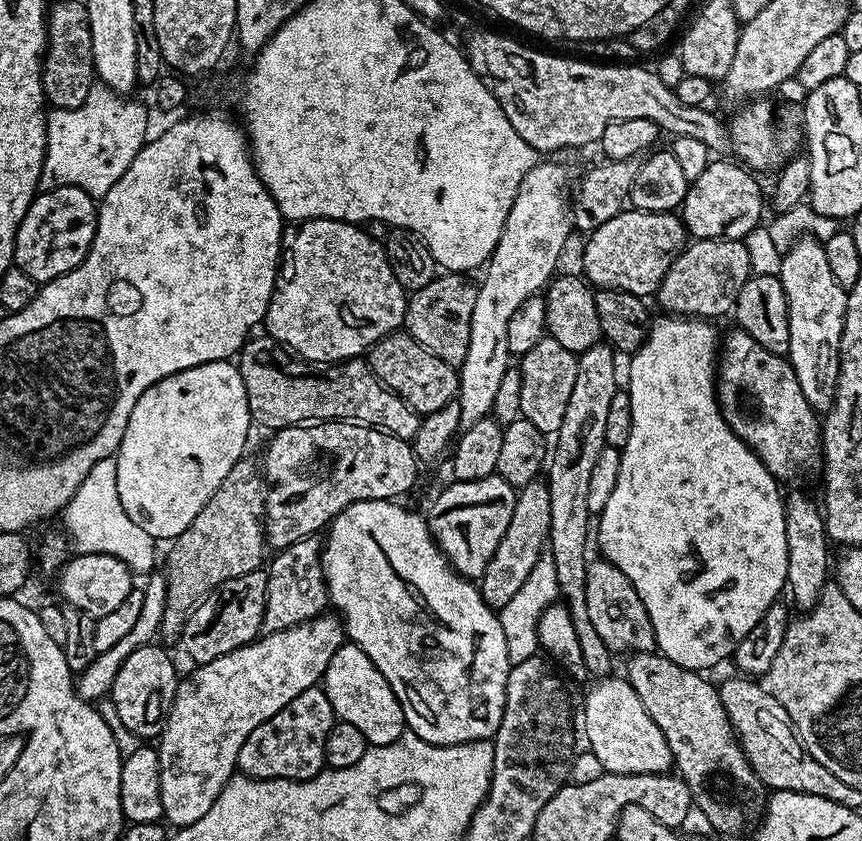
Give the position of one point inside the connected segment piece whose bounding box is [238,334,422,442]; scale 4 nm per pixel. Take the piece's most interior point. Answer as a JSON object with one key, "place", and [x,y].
{"place":[282,391]}

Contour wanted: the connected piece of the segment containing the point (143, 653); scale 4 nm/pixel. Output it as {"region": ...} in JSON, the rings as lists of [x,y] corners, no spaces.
{"region":[[[153,642],[146,646],[138,646],[126,662],[122,662],[122,670],[118,670],[118,678],[114,678],[114,686],[110,699],[118,708],[118,715],[122,720],[122,729],[125,733],[133,732],[136,736],[159,737],[166,726],[172,703],[176,697],[176,664],[168,657],[164,648]]]}

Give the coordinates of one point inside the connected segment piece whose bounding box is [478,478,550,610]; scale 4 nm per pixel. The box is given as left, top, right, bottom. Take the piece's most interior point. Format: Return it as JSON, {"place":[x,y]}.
{"place":[525,541]}

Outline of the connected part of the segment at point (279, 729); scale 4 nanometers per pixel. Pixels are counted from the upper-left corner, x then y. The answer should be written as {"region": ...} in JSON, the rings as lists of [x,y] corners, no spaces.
{"region":[[[323,687],[307,688],[294,698],[294,702],[286,702],[274,718],[266,718],[258,730],[242,742],[242,750],[238,750],[236,767],[243,775],[253,776],[256,780],[309,780],[326,765],[326,734],[330,734],[334,723],[334,713],[330,706],[330,698],[326,698]]]}

